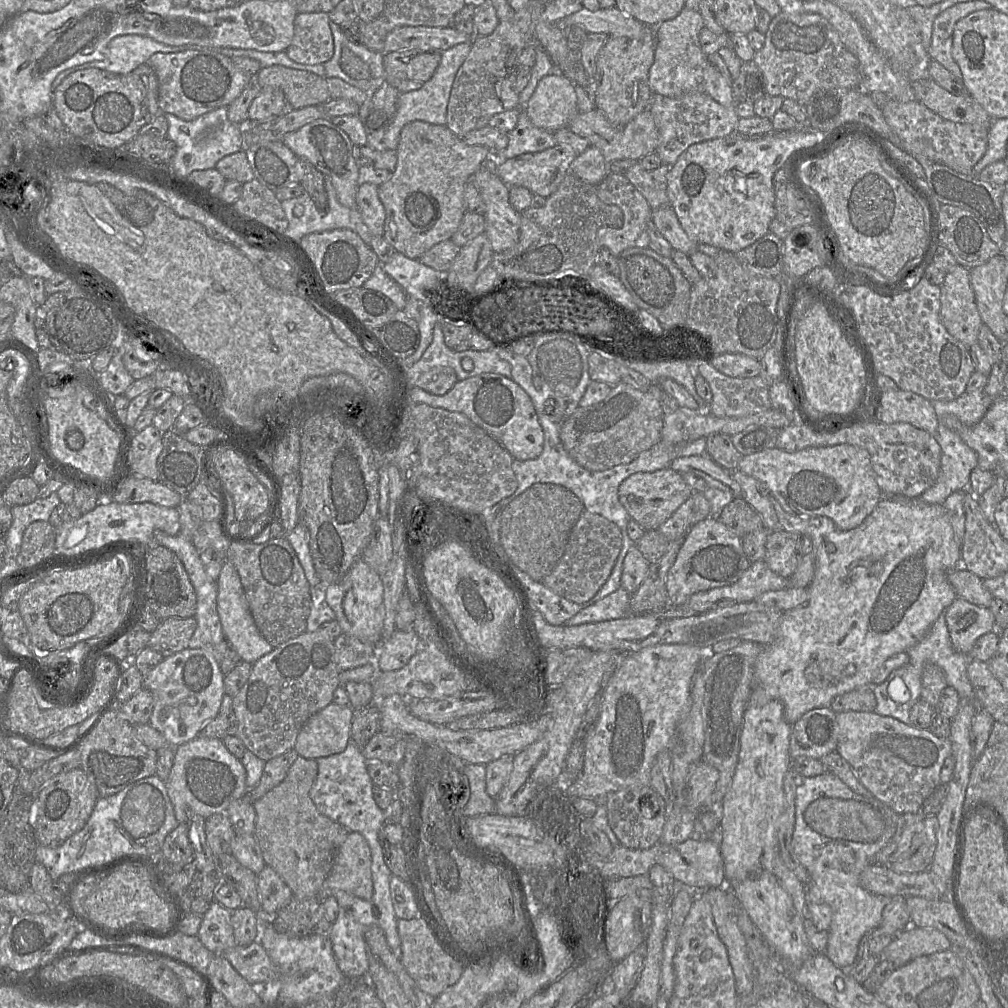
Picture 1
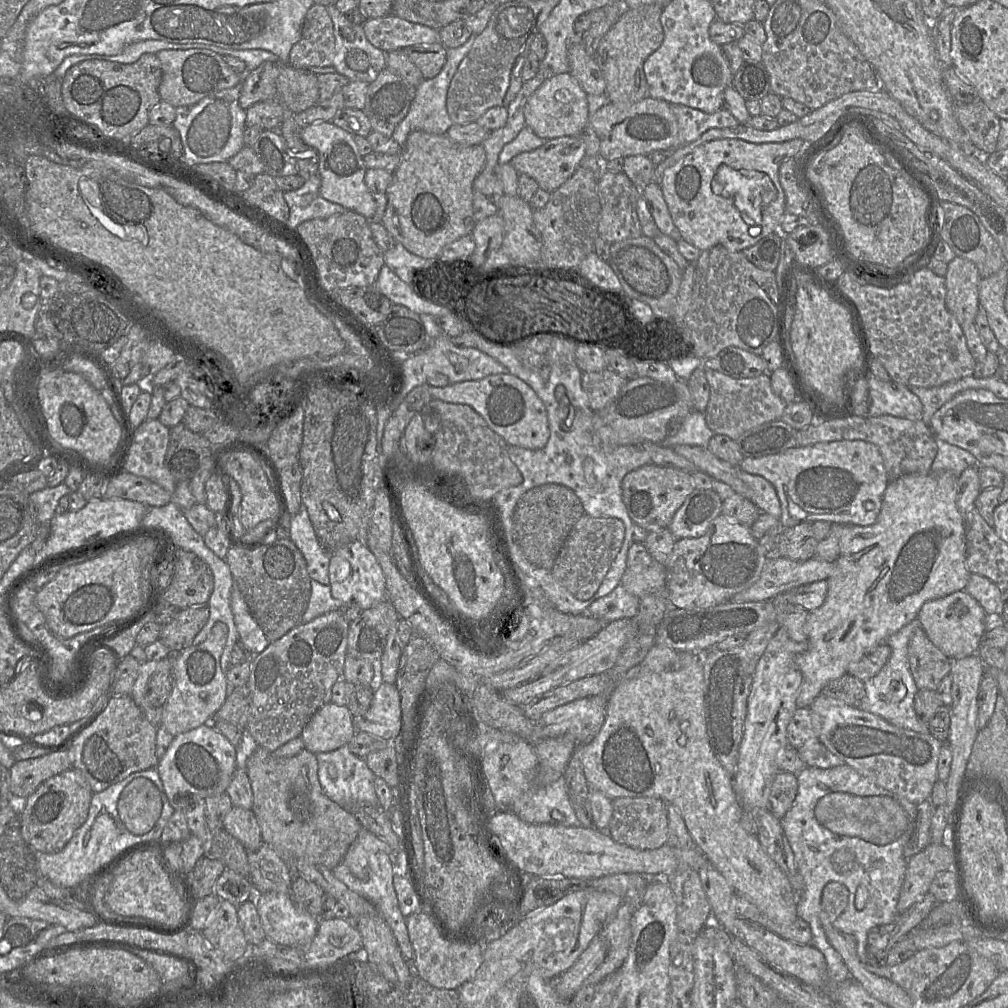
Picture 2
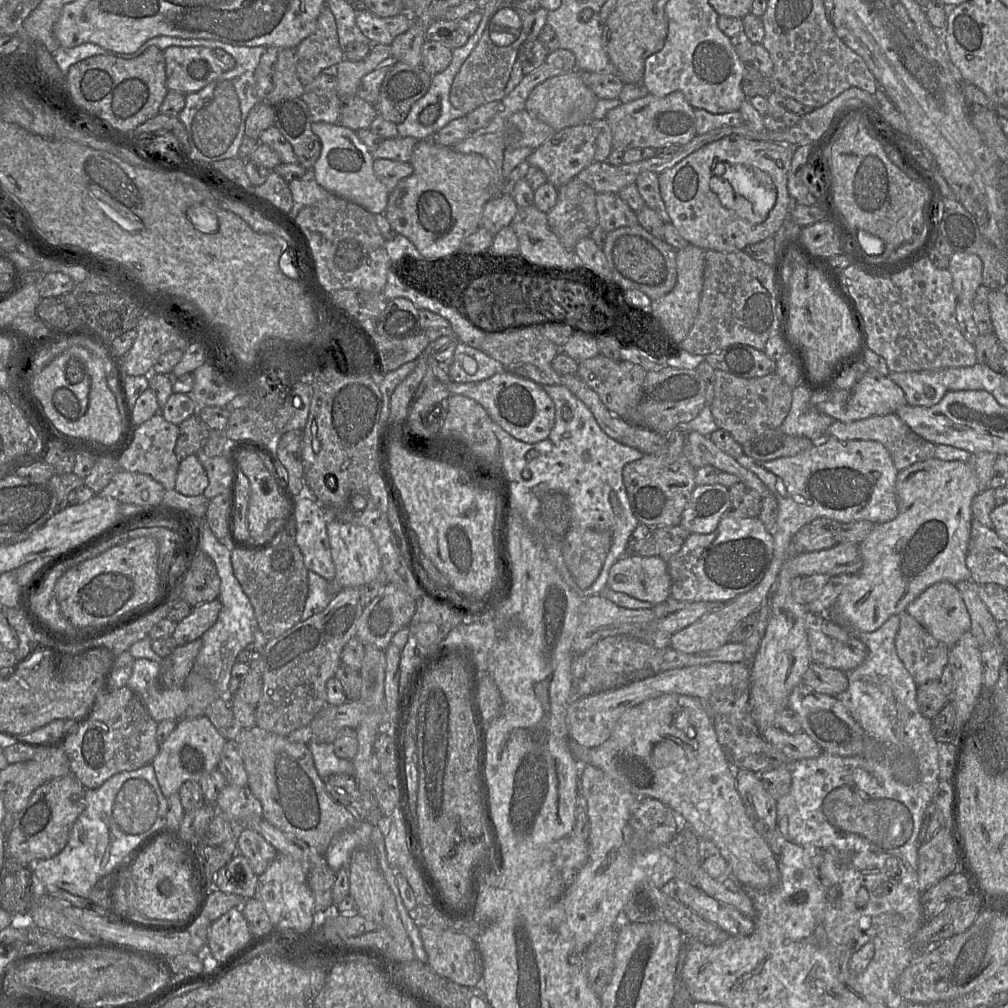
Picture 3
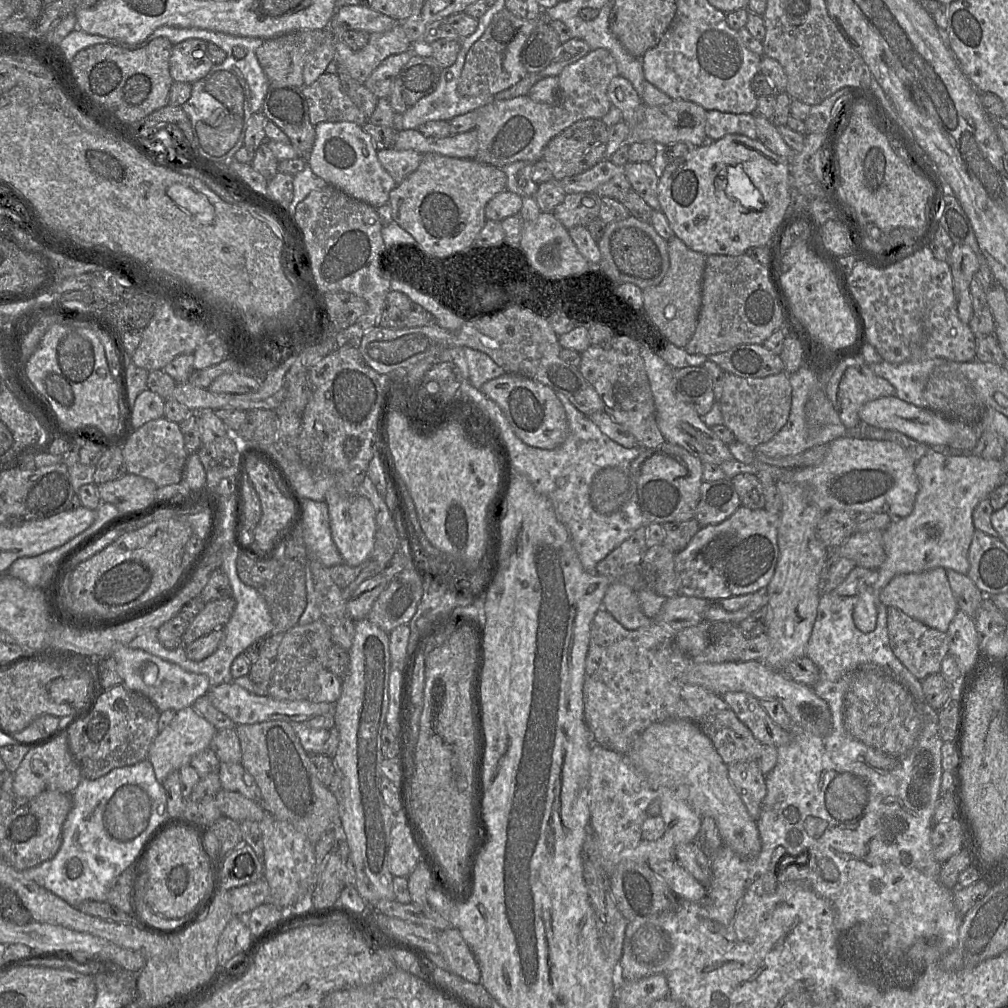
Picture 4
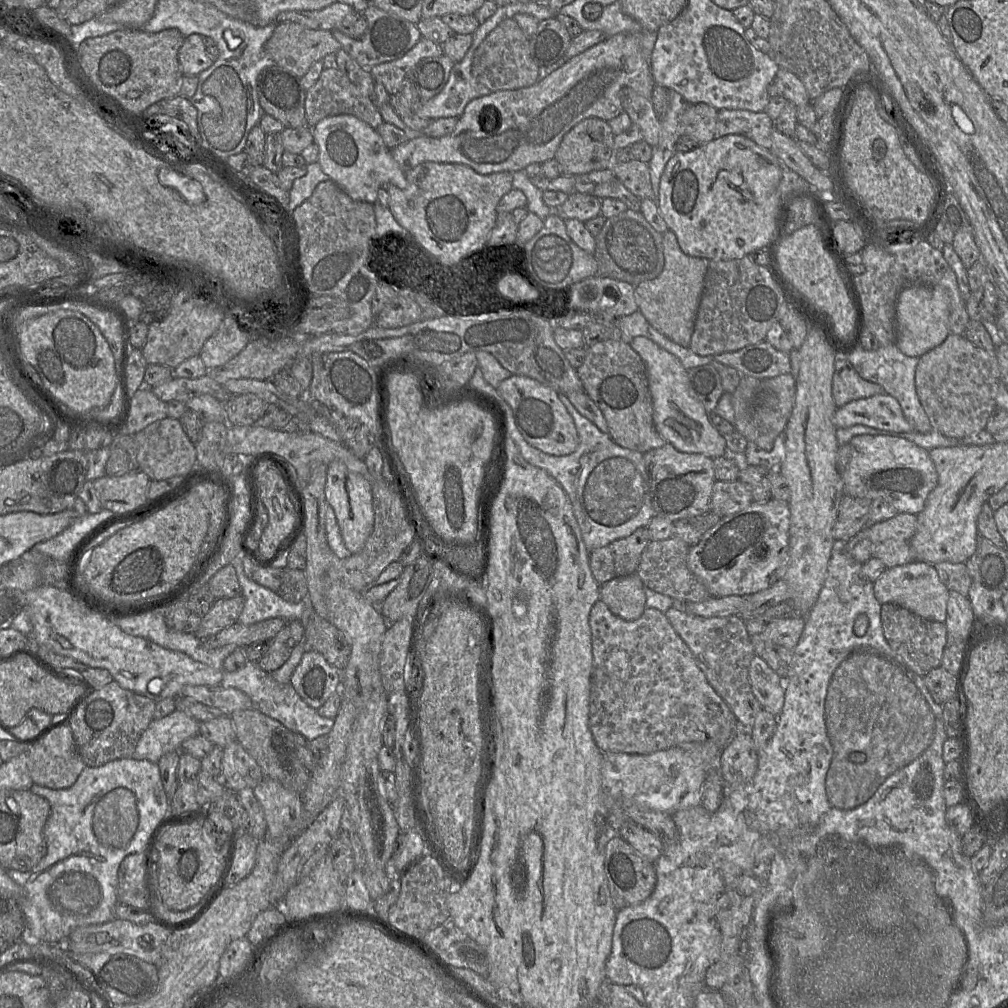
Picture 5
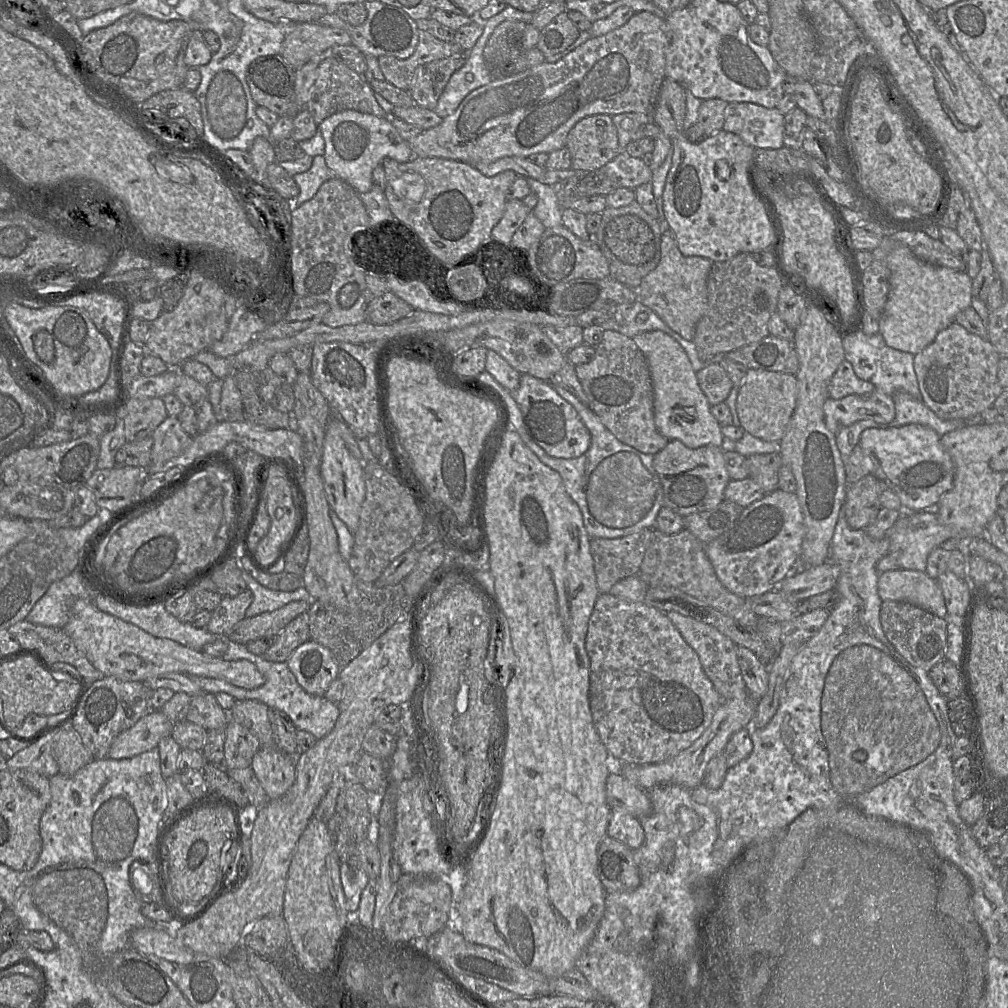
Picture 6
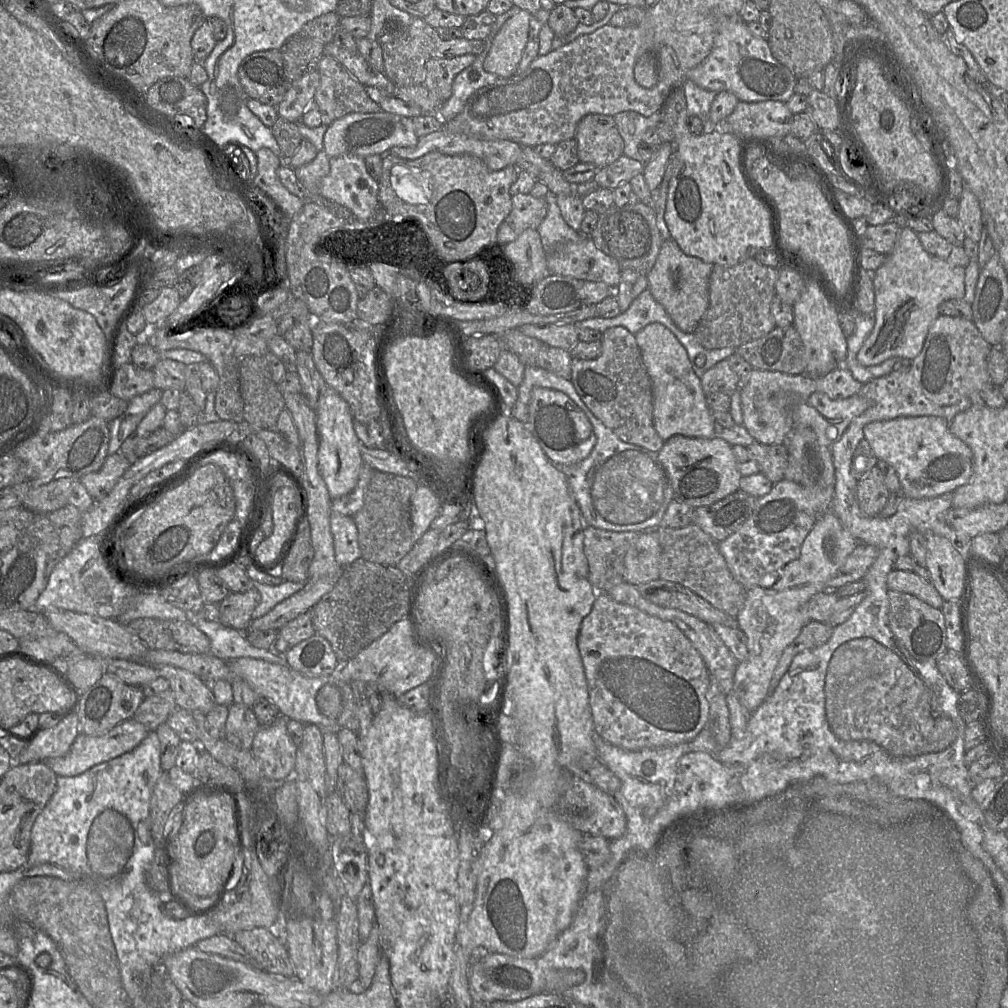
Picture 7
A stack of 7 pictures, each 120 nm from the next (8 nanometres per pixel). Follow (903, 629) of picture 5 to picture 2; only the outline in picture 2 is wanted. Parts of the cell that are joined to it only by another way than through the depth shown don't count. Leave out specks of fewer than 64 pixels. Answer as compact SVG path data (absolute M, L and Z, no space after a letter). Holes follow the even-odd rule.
M922 627L916 628L909 640L908 660L918 690L936 691L942 679L950 674L952 660L931 642Z

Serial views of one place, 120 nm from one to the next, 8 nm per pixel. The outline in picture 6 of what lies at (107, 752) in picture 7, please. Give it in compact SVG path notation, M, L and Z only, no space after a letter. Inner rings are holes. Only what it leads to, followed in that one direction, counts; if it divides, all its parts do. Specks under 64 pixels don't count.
M149 711L112 743L107 758L128 759L158 747L162 738L171 736L174 724L161 711Z

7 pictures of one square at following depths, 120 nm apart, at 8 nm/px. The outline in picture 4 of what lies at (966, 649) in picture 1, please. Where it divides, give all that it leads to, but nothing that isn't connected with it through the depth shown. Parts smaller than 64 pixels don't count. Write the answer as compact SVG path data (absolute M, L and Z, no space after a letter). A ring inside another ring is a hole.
M941 567L920 573L895 576L881 590L878 599L883 605L897 608L923 624L945 633L959 610L946 575L946 570Z

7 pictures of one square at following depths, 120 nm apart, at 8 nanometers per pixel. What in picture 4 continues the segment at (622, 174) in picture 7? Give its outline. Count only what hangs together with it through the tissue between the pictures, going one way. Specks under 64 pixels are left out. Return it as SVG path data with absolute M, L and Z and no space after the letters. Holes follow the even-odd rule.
M627 162L623 173L628 178L632 189L653 209L661 210L658 201L658 181L660 170L651 162Z

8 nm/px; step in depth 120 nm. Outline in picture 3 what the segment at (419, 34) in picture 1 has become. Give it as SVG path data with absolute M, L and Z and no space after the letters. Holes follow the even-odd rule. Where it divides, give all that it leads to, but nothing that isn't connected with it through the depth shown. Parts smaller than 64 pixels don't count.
M364 10L356 13L356 24L362 34L373 43L391 45L398 35L409 29L412 18L407 13L393 17L378 17Z

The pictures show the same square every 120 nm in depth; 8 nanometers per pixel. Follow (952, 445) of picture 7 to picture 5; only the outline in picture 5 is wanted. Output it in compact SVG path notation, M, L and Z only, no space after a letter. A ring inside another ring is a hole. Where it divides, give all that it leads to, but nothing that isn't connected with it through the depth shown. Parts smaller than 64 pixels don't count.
M856 435L851 438L849 444L851 446L851 458L846 469L840 475L842 490L845 495L866 498L871 501L882 498L892 504L898 513L917 515L924 509L928 494L938 482L937 471L928 450L904 438L886 435Z

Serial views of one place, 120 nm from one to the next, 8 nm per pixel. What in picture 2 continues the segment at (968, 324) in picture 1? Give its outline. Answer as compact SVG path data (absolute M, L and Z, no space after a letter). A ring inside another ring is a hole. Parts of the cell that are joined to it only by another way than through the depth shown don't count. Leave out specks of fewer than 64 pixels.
M956 256L945 275L945 304L960 325L971 324L979 309L980 275L977 266Z

